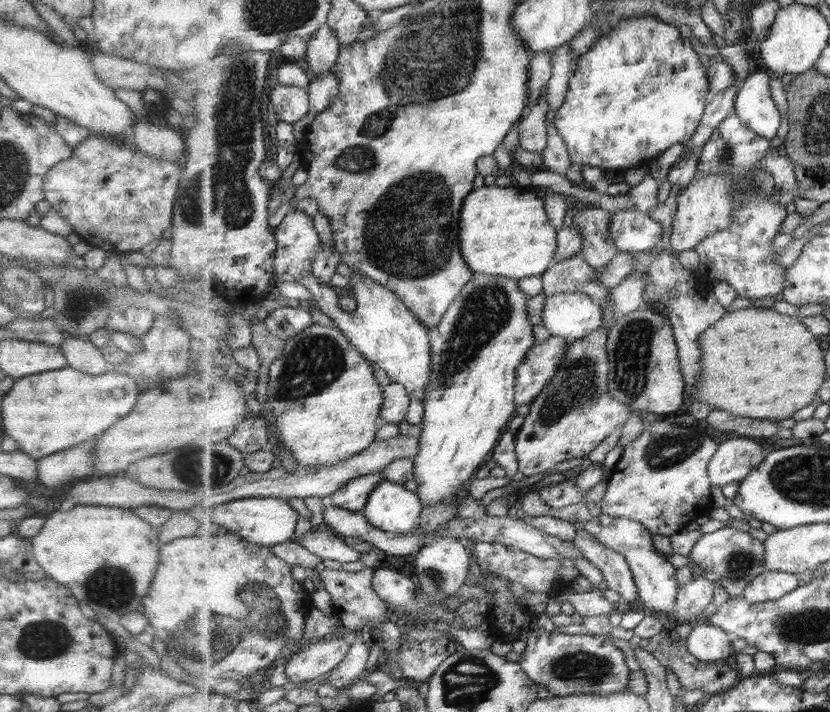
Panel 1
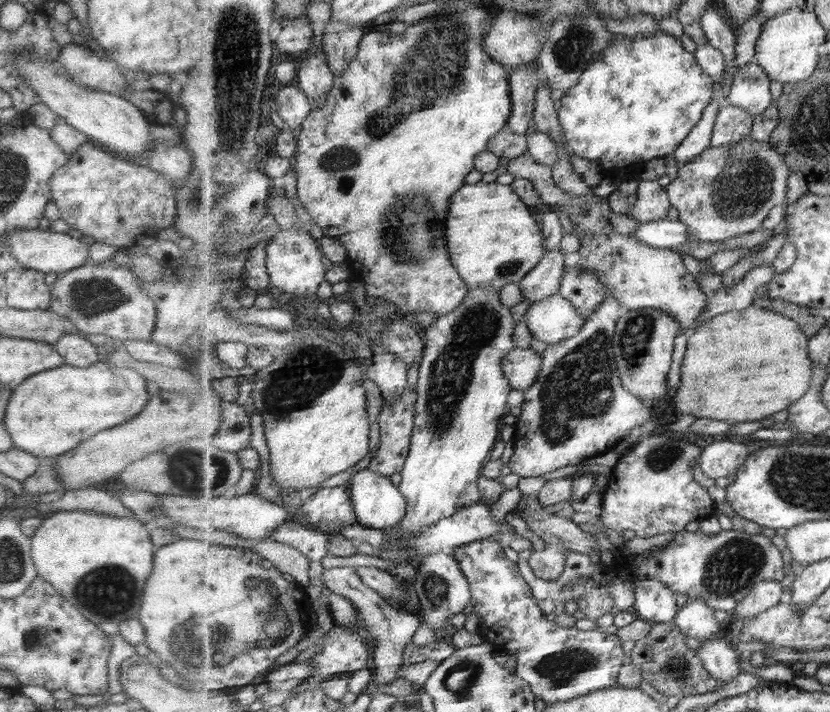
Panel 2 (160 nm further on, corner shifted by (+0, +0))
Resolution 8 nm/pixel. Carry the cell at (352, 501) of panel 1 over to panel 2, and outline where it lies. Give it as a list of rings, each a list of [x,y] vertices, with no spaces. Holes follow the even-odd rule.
[[[347,485],[318,488],[305,500],[301,509],[301,521],[330,535],[337,535],[343,527],[358,524],[351,491]]]

